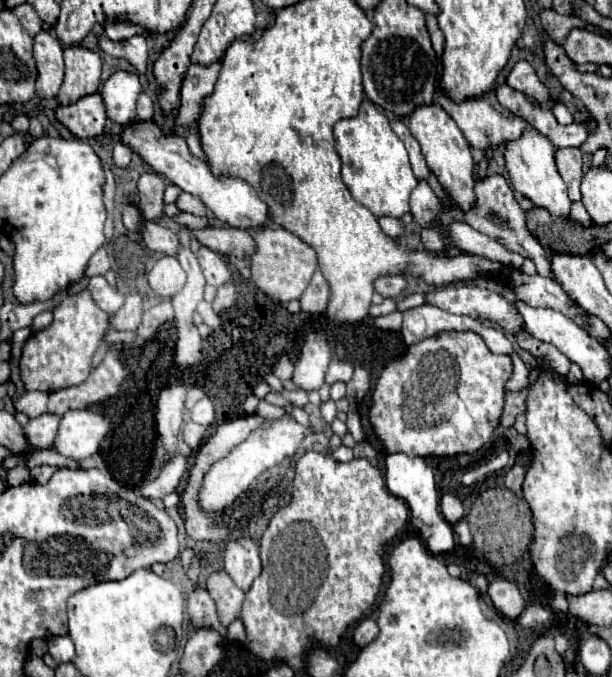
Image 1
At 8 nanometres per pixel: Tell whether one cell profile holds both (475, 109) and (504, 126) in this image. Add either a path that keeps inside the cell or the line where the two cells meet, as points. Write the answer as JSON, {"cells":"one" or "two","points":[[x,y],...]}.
{"cells":"one","points":[[490,120]]}

